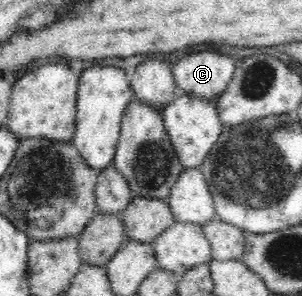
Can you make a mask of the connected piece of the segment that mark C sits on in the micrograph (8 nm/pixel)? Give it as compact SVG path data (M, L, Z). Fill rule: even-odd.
M199 51L184 55L172 65L179 92L205 98L213 103L235 73L238 62L217 51Z

